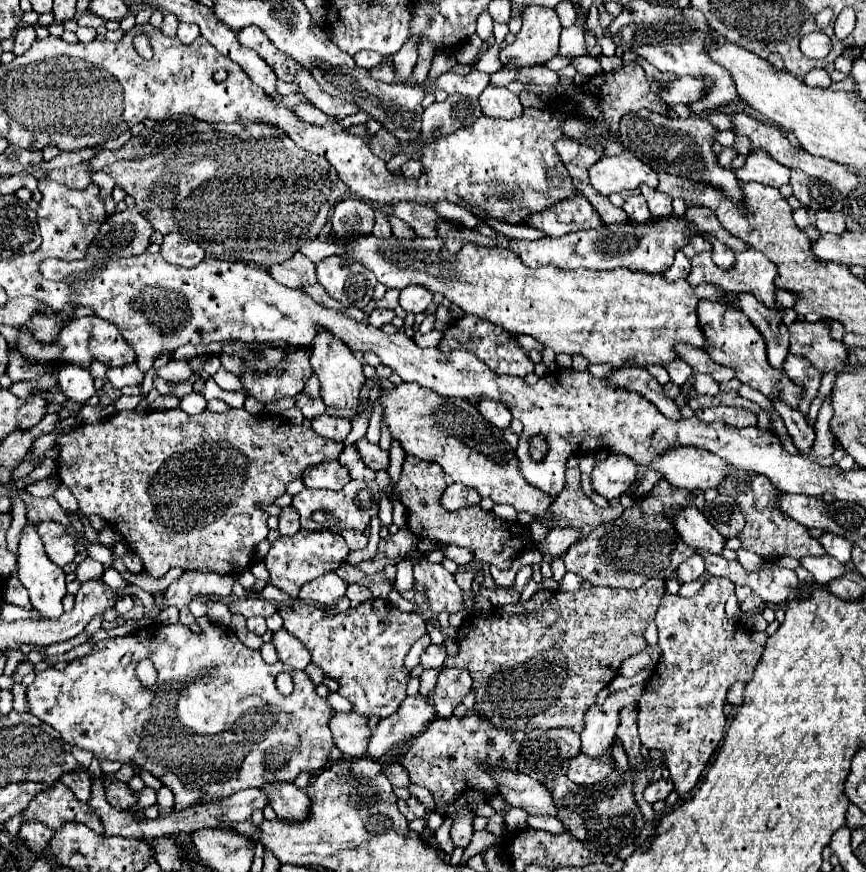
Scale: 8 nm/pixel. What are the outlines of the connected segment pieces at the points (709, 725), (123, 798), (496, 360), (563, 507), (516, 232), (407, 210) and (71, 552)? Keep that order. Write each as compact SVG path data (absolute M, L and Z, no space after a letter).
M710 577L702 589L694 597L680 597L666 593L658 613L656 613L656 627L658 627L658 647L662 657L644 685L644 695L638 701L638 729L640 741L648 749L660 749L666 753L666 767L670 771L670 779L684 799L698 783L704 767L708 765L712 753L716 751L718 743L724 737L726 715L722 707L726 703L726 689L736 681L748 683L754 675L756 663L762 657L764 645L752 641L752 631L744 631L740 623L732 623L726 617L725 605L728 595L734 593L734 583L720 577Z
M120 781L106 783L106 797L118 809L128 809L128 807L132 807L136 803L134 793L128 789L126 783L120 783Z
M464 315L462 319L458 319L456 323L452 323L448 327L448 331L444 333L442 341L440 341L440 349L446 353L450 349L468 349L472 351L478 359L482 359L488 367L492 367L492 371L500 373L500 375L516 375L516 377L526 377L528 373L534 371L534 363L528 357L528 351L524 351L512 337L508 331L504 331L502 327L496 327L494 323L488 323L484 319L476 319L474 315Z
M566 469L566 485L556 497L556 503L548 509L548 519L538 519L548 529L574 527L580 531L580 539L586 539L602 523L614 521L622 515L624 507L598 507L594 505L580 487L580 469Z
M486 219L485 223L496 232L502 233L512 238L534 241L545 236L542 231L528 227L524 224L503 223L495 219Z
M404 201L392 205L394 217L406 221L418 237L436 237L436 221L442 219L438 213L434 213L430 207L416 203L416 201Z
M44 521L38 523L38 533L44 541L44 549L48 557L58 565L64 567L74 561L76 557L76 539L66 531L64 525L54 523L54 521Z

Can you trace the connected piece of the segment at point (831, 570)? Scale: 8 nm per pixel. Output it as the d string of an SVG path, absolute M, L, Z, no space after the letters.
M822 555L822 557L804 557L800 559L802 567L808 569L818 585L828 585L832 579L844 575L844 565L836 559L832 559L830 555Z

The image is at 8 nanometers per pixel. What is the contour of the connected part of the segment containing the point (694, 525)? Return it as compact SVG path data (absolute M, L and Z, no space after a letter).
M686 507L678 511L670 509L668 515L672 515L672 519L676 521L674 527L688 547L706 549L716 555L722 555L722 551L726 549L726 537L720 535L696 507Z

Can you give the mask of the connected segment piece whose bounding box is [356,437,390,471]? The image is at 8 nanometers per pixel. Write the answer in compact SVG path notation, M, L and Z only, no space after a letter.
M360 439L360 441L356 441L356 451L358 451L358 455L362 457L362 461L370 467L370 469L374 469L374 471L378 471L378 469L388 469L388 465L390 465L390 459L388 459L388 453L386 451L382 451L378 445L372 445L368 439Z

